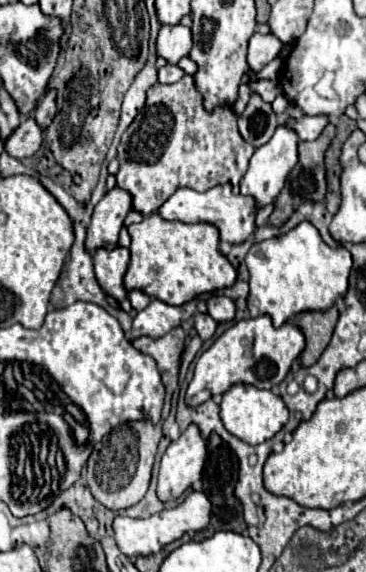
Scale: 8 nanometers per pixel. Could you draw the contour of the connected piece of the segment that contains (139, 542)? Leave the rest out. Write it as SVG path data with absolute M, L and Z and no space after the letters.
M190 492L184 502L180 502L174 508L166 508L154 516L148 518L128 518L128 516L116 516L114 518L114 534L116 534L116 544L126 556L148 556L160 552L166 544L178 540L186 532L196 532L208 526L210 522L210 500L206 498L204 492Z

